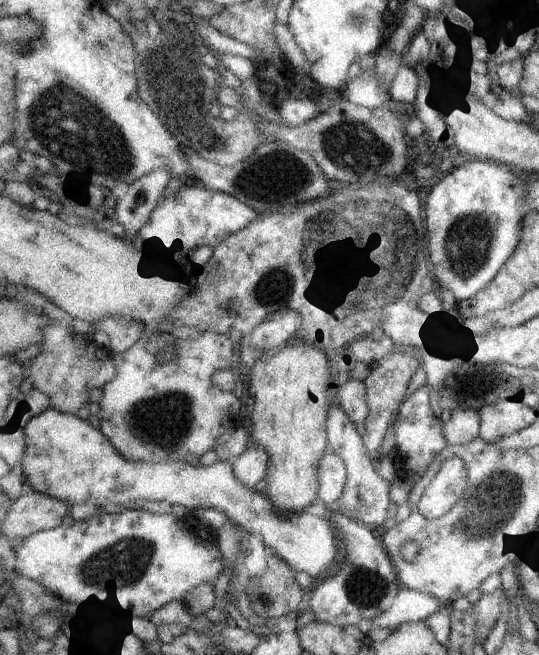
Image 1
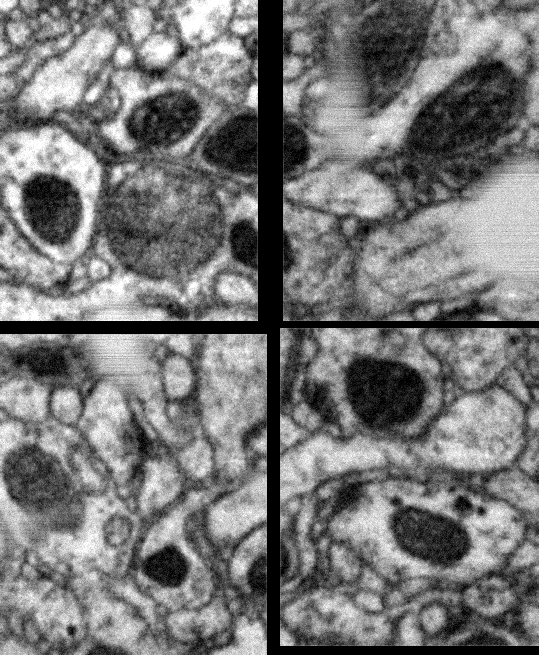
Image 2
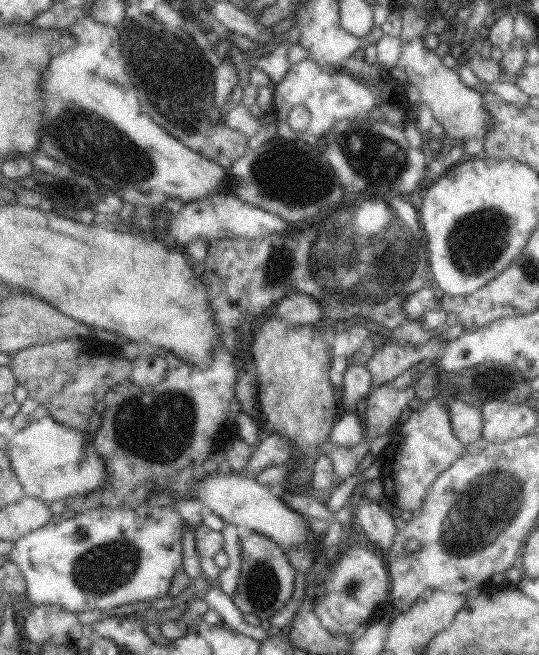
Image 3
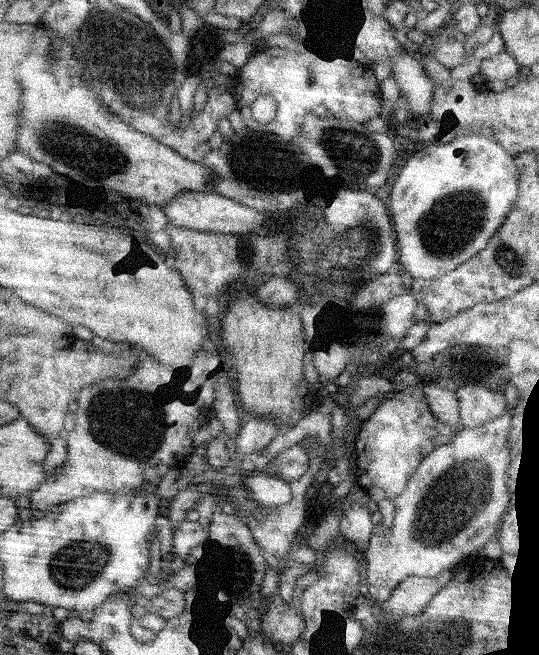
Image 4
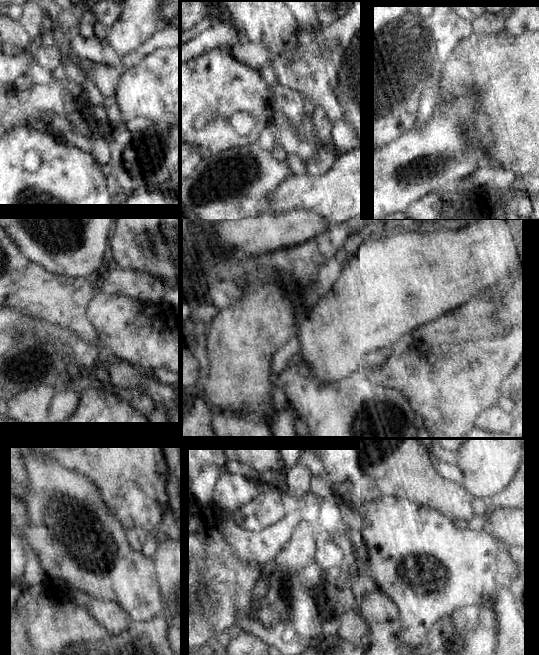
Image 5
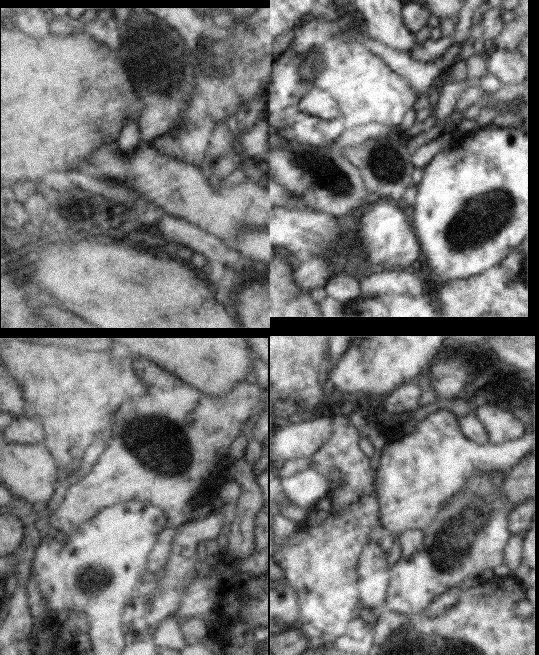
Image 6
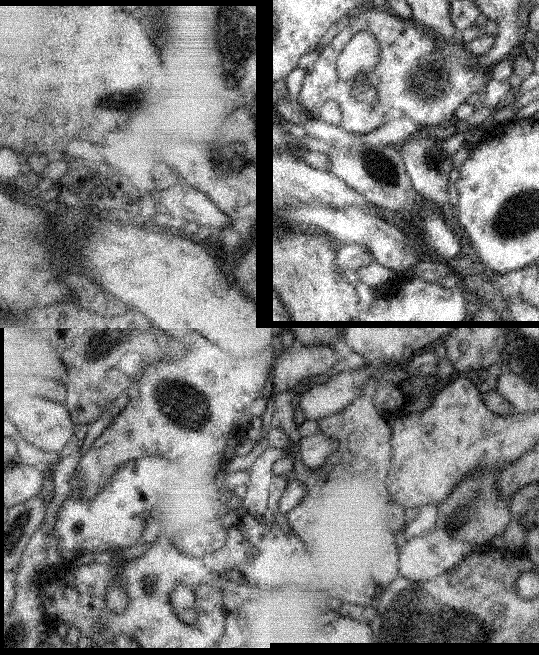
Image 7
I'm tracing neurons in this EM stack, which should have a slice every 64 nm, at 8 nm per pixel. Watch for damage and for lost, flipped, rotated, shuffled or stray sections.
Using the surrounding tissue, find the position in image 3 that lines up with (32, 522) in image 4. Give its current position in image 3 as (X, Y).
(56, 526)

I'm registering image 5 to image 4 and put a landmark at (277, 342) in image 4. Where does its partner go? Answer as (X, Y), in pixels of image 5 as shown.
(235, 352)

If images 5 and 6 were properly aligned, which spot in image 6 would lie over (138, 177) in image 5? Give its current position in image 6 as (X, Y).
(385, 181)

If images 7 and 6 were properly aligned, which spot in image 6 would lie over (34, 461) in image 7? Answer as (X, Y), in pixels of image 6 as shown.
(17, 511)

